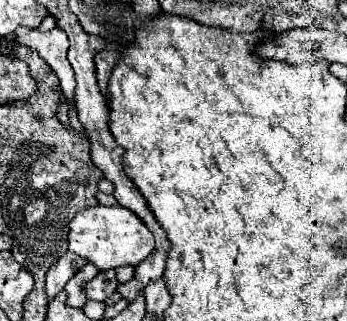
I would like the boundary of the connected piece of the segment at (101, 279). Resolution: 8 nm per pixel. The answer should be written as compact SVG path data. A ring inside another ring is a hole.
M106 270L106 272L98 272L88 284L86 284L86 296L90 300L98 300L104 302L110 294L116 292L116 272L114 270Z

